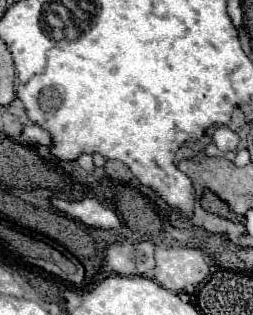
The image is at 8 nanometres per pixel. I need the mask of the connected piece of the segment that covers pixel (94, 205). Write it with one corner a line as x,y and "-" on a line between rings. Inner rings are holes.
84,196
80,202
62,200
62,198
50,198
50,200
52,200
52,206
56,206
60,212
66,212
68,216
84,222
86,226
104,228
104,230
120,226
116,212
106,208
92,196

